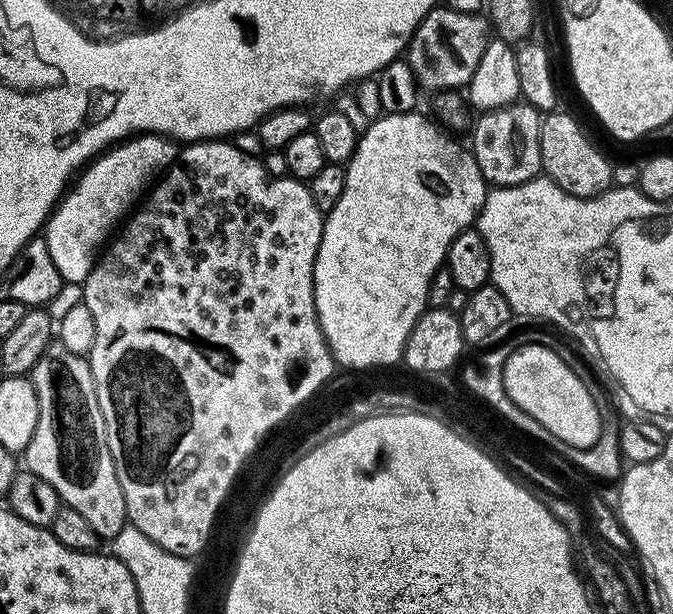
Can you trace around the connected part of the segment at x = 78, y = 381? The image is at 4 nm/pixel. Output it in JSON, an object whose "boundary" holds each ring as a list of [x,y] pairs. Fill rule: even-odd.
{"boundary":[[[53,342],[33,366],[30,379],[36,387],[40,413],[34,438],[30,438],[22,453],[22,460],[28,463],[27,471],[50,482],[61,501],[78,510],[94,526],[101,541],[115,541],[126,526],[128,511],[110,454],[106,418],[102,418],[102,406],[98,406],[94,374],[87,359],[66,350],[62,343]]]}

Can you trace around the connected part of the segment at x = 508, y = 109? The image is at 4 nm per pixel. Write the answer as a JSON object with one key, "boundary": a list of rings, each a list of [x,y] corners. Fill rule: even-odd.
{"boundary":[[[517,102],[508,104],[504,108],[494,108],[485,111],[483,114],[475,117],[474,127],[471,129],[472,141],[470,147],[473,156],[476,157],[478,166],[482,170],[485,181],[489,185],[509,188],[512,184],[525,184],[528,180],[537,179],[542,172],[542,154],[540,153],[540,137],[542,129],[540,129],[541,113],[533,108],[527,102]]]}

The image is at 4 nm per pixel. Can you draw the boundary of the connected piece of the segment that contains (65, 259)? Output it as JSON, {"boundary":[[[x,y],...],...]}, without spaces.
{"boundary":[[[159,133],[138,134],[113,145],[83,169],[71,189],[61,197],[61,201],[53,209],[44,227],[44,237],[50,247],[51,257],[65,283],[82,284],[84,282],[96,264],[101,248],[107,243],[113,231],[112,226],[116,222],[118,224],[129,213],[155,178],[163,170],[171,167],[177,155],[178,146],[173,139]]]}

